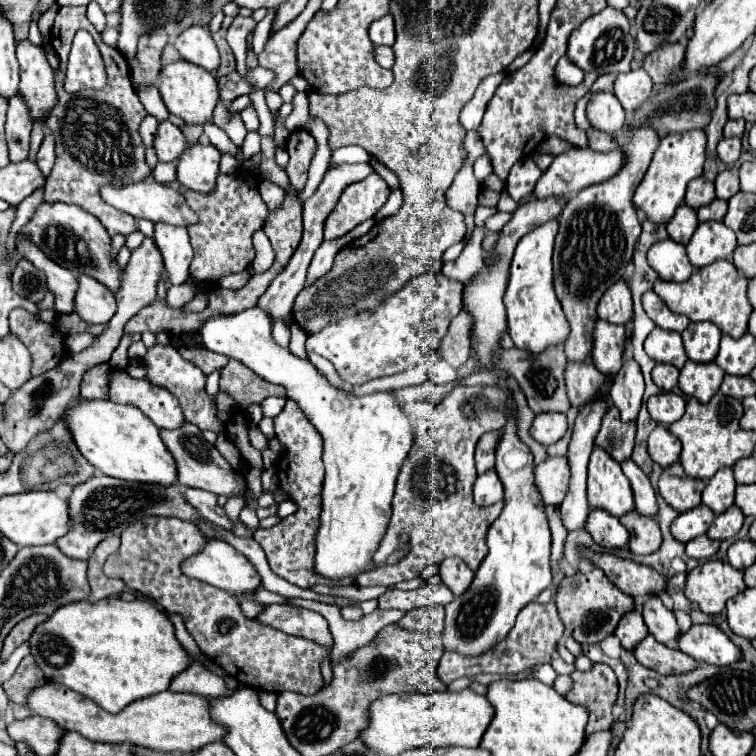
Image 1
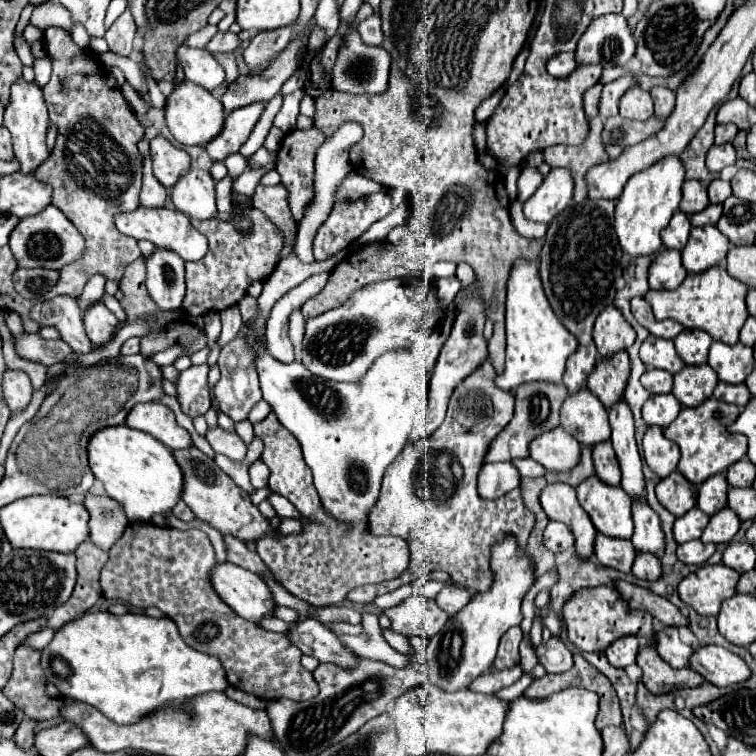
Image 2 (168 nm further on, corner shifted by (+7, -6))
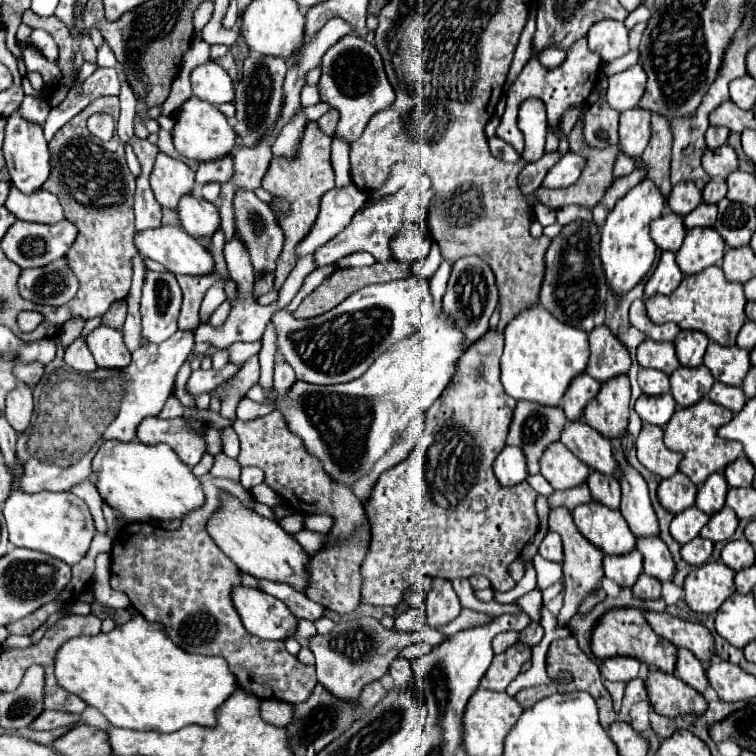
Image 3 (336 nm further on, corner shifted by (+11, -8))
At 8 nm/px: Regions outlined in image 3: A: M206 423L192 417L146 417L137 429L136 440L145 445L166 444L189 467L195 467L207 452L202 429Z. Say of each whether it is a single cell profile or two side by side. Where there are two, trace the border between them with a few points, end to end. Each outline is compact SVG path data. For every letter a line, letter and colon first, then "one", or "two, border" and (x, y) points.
A: one

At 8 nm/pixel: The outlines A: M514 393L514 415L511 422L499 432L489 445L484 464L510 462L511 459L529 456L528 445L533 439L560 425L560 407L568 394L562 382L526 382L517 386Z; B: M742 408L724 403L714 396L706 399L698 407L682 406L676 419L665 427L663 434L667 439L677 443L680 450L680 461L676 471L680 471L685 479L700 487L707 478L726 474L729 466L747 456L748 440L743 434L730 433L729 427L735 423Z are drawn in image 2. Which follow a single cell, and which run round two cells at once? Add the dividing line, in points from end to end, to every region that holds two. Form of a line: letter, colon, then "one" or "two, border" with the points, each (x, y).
A: one
B: one

